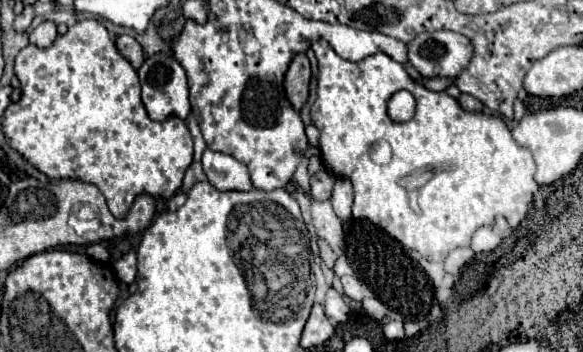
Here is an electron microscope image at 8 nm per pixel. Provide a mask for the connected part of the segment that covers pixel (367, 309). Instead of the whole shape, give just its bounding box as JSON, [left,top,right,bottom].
[362,297,389,320]

